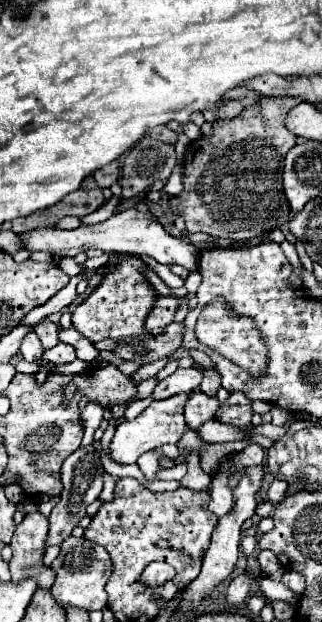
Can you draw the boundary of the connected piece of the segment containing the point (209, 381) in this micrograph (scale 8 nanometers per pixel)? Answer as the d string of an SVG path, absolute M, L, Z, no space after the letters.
M192 364L194 368L198 368L200 372L202 372L202 376L204 376L204 380L202 380L202 384L200 384L200 390L206 394L206 396L216 396L216 390L220 388L220 376L218 376L218 372L214 370L214 368L204 368L204 366L200 366L200 364Z

